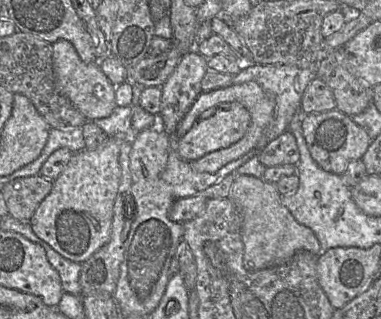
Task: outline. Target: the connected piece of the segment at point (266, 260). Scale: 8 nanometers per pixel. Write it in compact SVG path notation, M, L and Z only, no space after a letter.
M237 174L228 197L242 217L243 262L248 271L284 264L299 251L309 251L317 256L321 253L315 233L300 224L283 205L275 184L252 175Z

